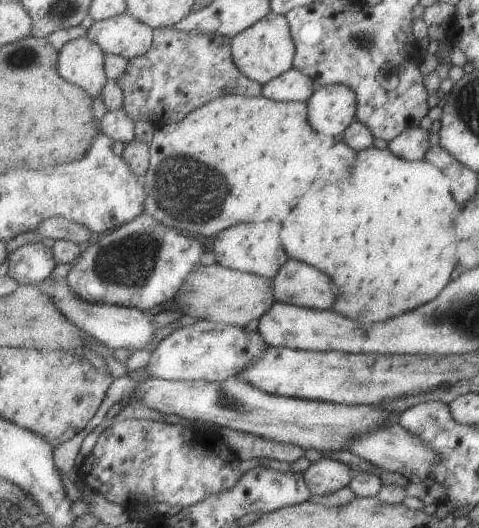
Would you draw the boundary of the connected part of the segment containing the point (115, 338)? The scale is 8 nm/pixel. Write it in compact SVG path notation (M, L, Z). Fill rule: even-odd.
M48 278L39 283L38 289L46 294L58 306L58 309L70 320L73 321L86 334L95 337L109 349L120 347L128 350L139 350L149 346L155 335L157 327L154 325L153 317L138 308L129 308L121 305L90 303L82 299L73 289L67 280Z

